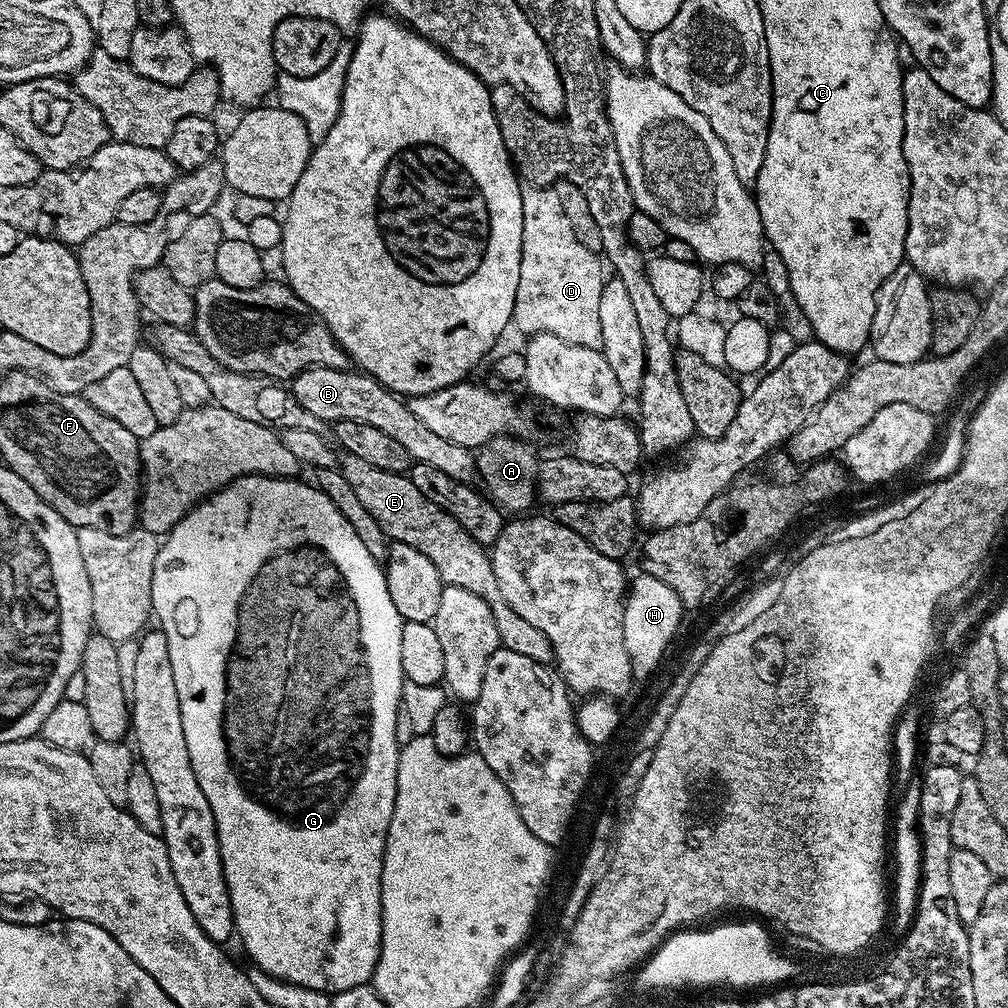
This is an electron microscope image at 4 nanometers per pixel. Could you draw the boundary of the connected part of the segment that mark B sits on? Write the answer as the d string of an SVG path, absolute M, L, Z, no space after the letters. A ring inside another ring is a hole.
M308 368L292 377L290 391L298 406L302 406L302 410L310 410L314 418L325 422L366 422L366 426L374 426L384 431L389 438L395 438L400 445L406 446L406 454L410 454L413 462L434 466L455 480L468 482L473 479L471 476L476 472L473 449L463 448L458 446L458 442L450 442L439 434L434 434L414 415L401 397L390 389L383 388L373 376L365 376L359 370Z

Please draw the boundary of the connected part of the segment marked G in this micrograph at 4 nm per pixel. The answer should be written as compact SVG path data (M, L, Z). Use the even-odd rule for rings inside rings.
M239 476L225 488L212 493L203 502L191 508L176 525L163 537L158 558L154 558L154 578L152 579L152 610L158 621L160 631L166 634L166 643L170 646L170 666L174 670L174 686L178 690L178 706L182 710L182 734L186 734L186 750L190 750L190 766L194 770L194 778L198 778L198 786L202 786L202 794L206 794L206 802L210 802L210 810L214 810L214 826L218 830L218 850L222 858L222 870L226 878L226 886L230 894L230 906L234 910L236 936L244 943L251 963L257 968L266 970L266 974L276 976L298 986L313 988L319 992L335 994L342 990L350 990L359 984L371 981L376 963L380 957L380 939L382 938L382 862L386 834L390 830L390 818L394 814L394 798L396 797L396 758L398 745L395 740L395 718L398 707L398 694L404 685L402 670L402 626L394 602L390 602L390 590L386 586L386 578L381 561L366 550L366 545L358 538L354 526L342 518L342 510L326 498L326 494L315 483L303 484L300 478L287 476Z

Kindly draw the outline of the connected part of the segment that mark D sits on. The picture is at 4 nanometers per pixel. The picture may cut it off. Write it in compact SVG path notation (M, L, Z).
M524 184L520 193L522 262L512 311L514 328L523 334L549 332L571 344L600 349L602 326L598 323L598 298L602 298L606 279L601 257L578 242L555 187L539 188Z

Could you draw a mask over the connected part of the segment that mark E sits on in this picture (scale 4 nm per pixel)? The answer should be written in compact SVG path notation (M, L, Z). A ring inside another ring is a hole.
M345 455L344 461L338 464L338 471L344 475L346 482L354 486L354 494L366 511L374 517L374 522L382 526L384 535L389 541L406 542L406 546L414 546L421 554L426 554L430 562L438 570L440 580L445 586L462 586L462 590L470 590L478 594L490 606L494 614L494 626L498 626L500 643L505 648L514 650L514 654L523 654L526 658L534 658L534 662L551 665L554 657L550 638L542 634L532 623L526 622L522 614L518 614L502 598L502 590L498 590L498 578L494 578L494 566L491 555L485 545L474 542L442 506L434 506L418 486L414 486L411 475L390 470L378 470L378 466L370 466L370 462L362 462L362 458Z

